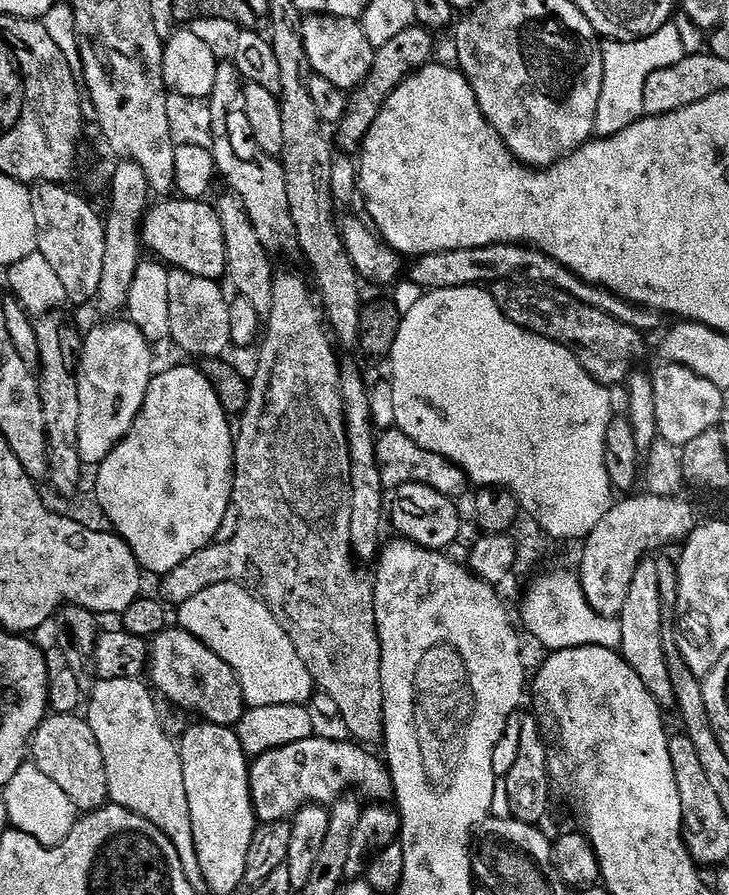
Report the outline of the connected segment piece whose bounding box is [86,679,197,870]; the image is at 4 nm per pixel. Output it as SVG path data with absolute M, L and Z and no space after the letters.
M143 679L100 680L90 692L90 698L92 701L88 704L86 719L94 730L94 738L98 738L98 746L102 750L102 758L106 762L109 801L128 808L132 812L137 812L150 822L154 822L154 826L158 826L168 835L170 842L174 842L185 868L195 869L197 867L196 847L190 822L186 782L182 778L180 749L173 741L172 744L168 741L168 736L164 733L163 726L160 725L160 712L156 709L157 697L154 695L153 689Z

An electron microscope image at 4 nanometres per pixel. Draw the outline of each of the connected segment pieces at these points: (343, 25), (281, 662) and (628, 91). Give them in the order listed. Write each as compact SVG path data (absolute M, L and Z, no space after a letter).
M308 14L303 17L300 34L309 69L319 79L330 81L334 88L356 89L372 69L376 57L374 44L368 41L369 33L355 19Z
M229 582L210 586L180 605L178 613L179 627L201 640L222 658L222 662L226 662L226 666L230 666L230 670L234 670L248 708L309 703L307 700L314 693L314 685L306 662L298 658L298 650L294 650L276 615L244 584Z
M675 23L663 25L656 33L641 36L632 40L611 40L604 44L605 48L598 52L598 64L600 60L600 88L598 84L598 95L596 97L596 127L594 129L597 137L612 136L615 132L621 132L626 126L645 115L644 111L644 87L646 78L666 66L676 64L683 60L686 55L684 44L680 41L680 32L675 28Z

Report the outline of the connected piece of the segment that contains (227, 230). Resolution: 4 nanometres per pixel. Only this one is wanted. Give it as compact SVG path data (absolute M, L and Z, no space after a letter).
M227 194L220 201L215 201L216 213L222 222L222 234L226 238L226 262L228 263L227 279L232 279L236 296L246 298L246 302L254 302L254 310L258 310L261 318L270 314L270 306L274 298L274 267L269 249L258 238L258 230L254 230L254 222L250 222L250 214L246 214L246 206L242 206L235 194Z

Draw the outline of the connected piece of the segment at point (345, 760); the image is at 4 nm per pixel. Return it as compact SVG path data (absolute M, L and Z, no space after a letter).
M313 734L302 742L274 748L255 757L250 764L250 790L257 821L269 824L288 820L308 804L331 806L349 790L355 790L368 802L387 801L393 795L387 763L372 753L375 751L344 740L323 740L319 734Z

